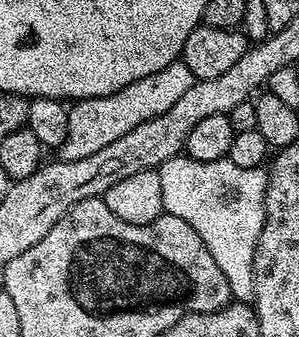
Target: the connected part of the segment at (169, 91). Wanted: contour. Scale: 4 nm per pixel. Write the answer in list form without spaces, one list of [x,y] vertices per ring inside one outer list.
[[[172,60],[163,70],[155,70],[155,74],[147,74],[147,78],[139,78],[139,82],[131,82],[131,86],[123,86],[110,96],[78,100],[69,108],[67,118],[67,134],[59,149],[60,159],[74,160],[87,158],[87,154],[95,154],[95,150],[103,150],[115,138],[123,138],[127,130],[135,130],[139,122],[147,122],[163,110],[171,110],[180,96],[193,85],[191,70],[187,70],[184,60]]]

